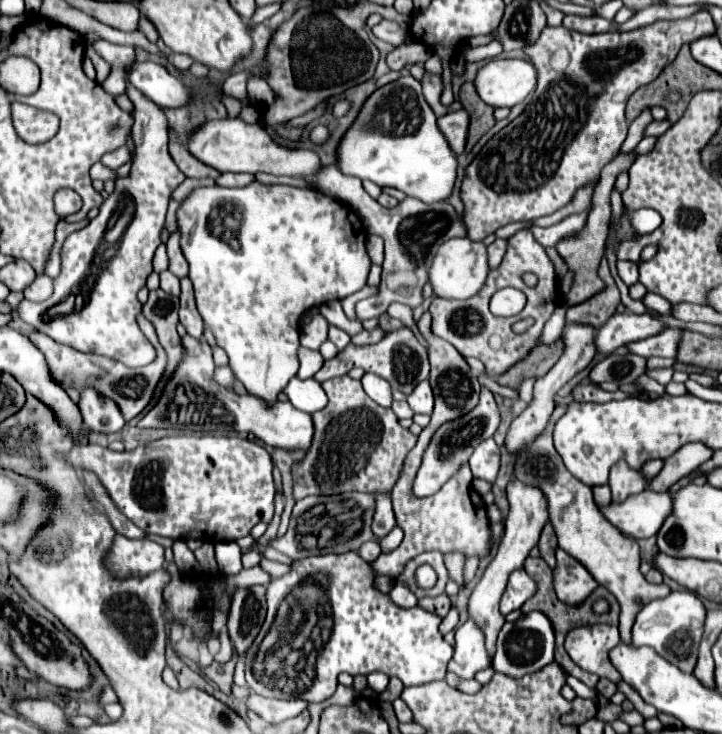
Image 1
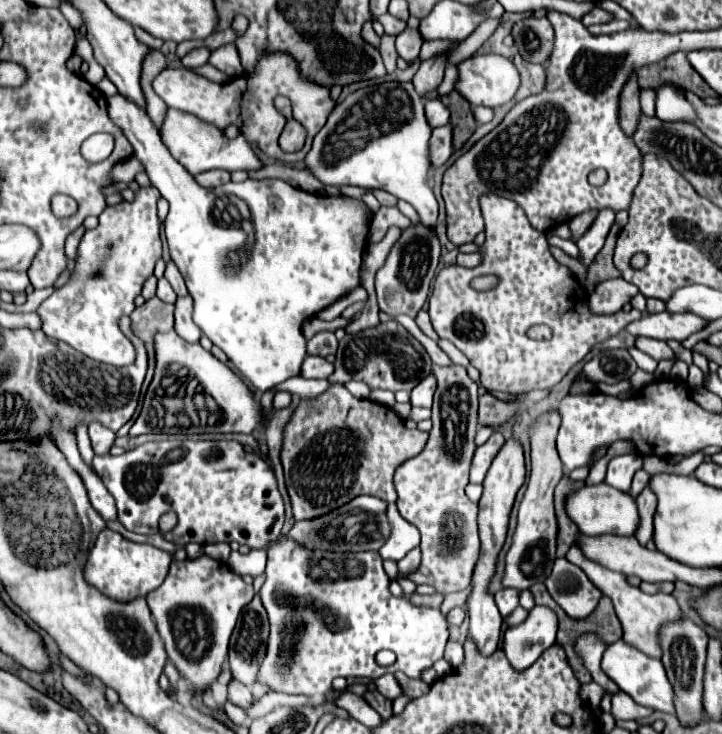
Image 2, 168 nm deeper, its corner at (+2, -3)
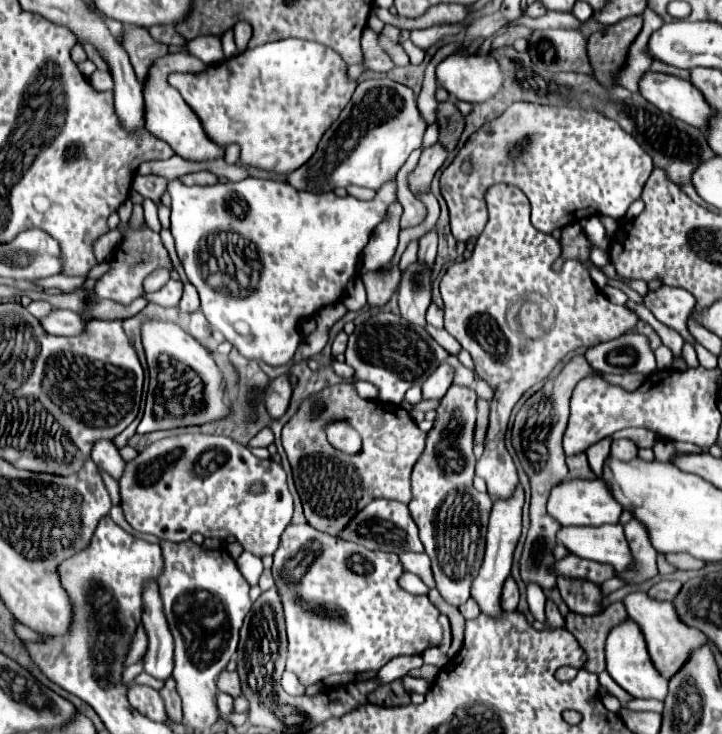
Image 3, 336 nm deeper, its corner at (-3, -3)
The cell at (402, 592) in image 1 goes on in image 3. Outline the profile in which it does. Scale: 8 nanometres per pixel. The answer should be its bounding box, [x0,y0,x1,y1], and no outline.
[339,499,423,555]

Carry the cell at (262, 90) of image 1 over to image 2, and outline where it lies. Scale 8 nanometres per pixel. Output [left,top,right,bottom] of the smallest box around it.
[208,43,244,77]

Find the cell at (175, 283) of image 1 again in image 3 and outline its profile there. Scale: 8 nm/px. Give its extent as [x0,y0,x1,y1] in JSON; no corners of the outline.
[143,279,183,307]

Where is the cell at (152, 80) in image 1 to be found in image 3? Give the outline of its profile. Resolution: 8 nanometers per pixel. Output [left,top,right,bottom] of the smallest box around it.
[169,39,357,175]

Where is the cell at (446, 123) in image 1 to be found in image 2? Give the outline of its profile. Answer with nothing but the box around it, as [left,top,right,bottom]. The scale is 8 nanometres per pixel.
[430,125,452,167]

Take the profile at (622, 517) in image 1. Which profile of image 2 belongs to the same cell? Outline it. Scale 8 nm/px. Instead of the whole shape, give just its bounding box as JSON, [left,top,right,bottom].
[566,483,640,537]

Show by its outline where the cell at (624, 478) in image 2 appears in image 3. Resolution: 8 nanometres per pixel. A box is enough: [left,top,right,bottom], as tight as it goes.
[611,439,637,461]

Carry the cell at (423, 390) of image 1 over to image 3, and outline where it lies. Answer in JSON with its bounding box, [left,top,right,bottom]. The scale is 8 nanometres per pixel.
[423,363,455,401]

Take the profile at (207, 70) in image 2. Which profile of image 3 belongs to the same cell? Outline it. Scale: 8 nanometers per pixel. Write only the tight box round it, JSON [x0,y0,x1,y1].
[143,53,223,161]

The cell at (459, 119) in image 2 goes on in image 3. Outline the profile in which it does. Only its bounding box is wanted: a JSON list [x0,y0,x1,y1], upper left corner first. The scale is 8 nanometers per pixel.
[437,99,465,151]

